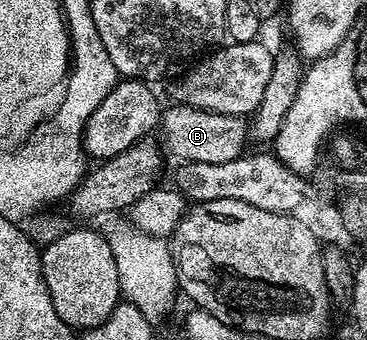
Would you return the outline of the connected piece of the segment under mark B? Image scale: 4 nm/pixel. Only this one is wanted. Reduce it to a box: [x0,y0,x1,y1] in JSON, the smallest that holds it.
[159,103,249,163]

